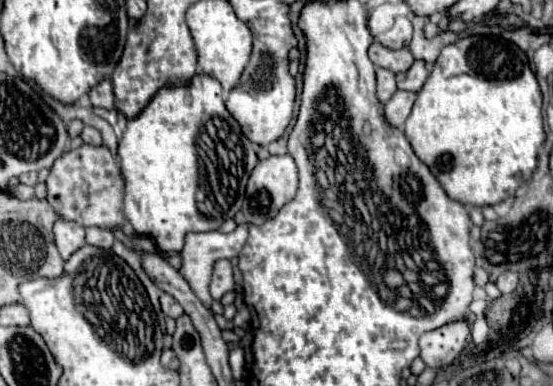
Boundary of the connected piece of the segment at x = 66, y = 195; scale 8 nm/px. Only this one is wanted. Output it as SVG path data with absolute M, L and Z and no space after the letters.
M87 145L63 153L51 167L47 185L47 201L55 213L65 221L75 221L83 227L99 229L123 229L123 197L125 197L125 179L119 169L117 157L109 147Z

